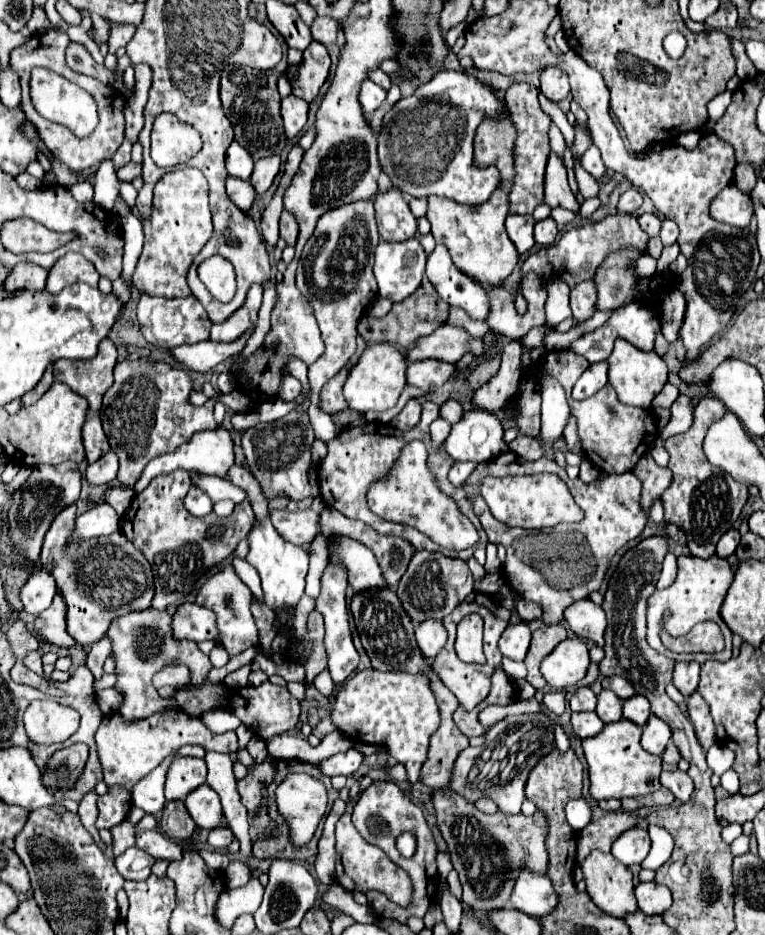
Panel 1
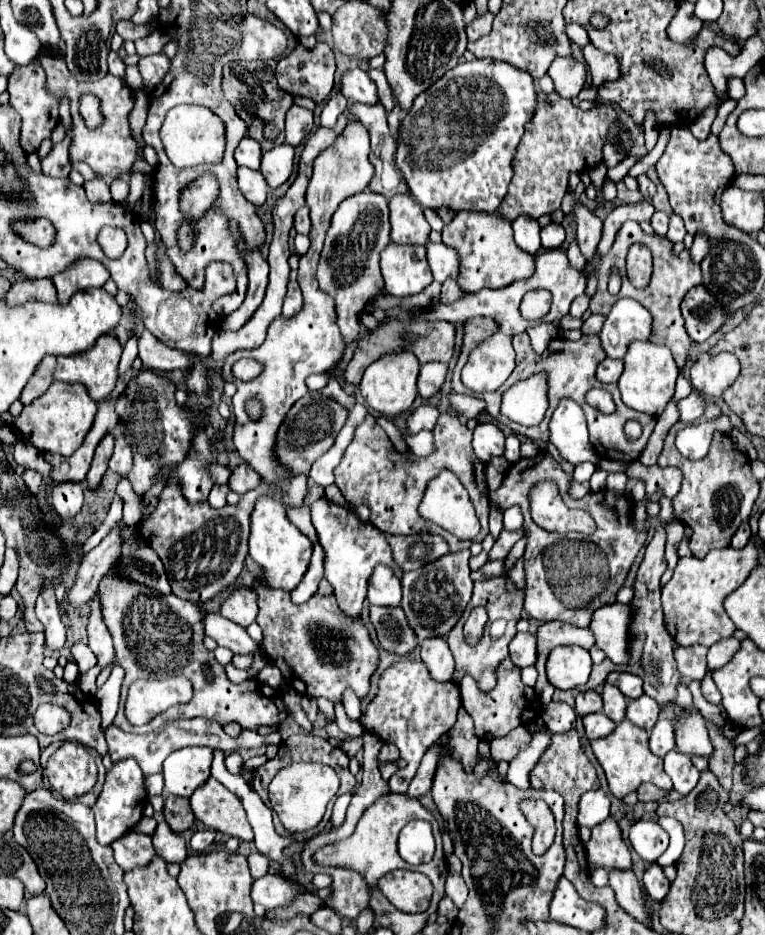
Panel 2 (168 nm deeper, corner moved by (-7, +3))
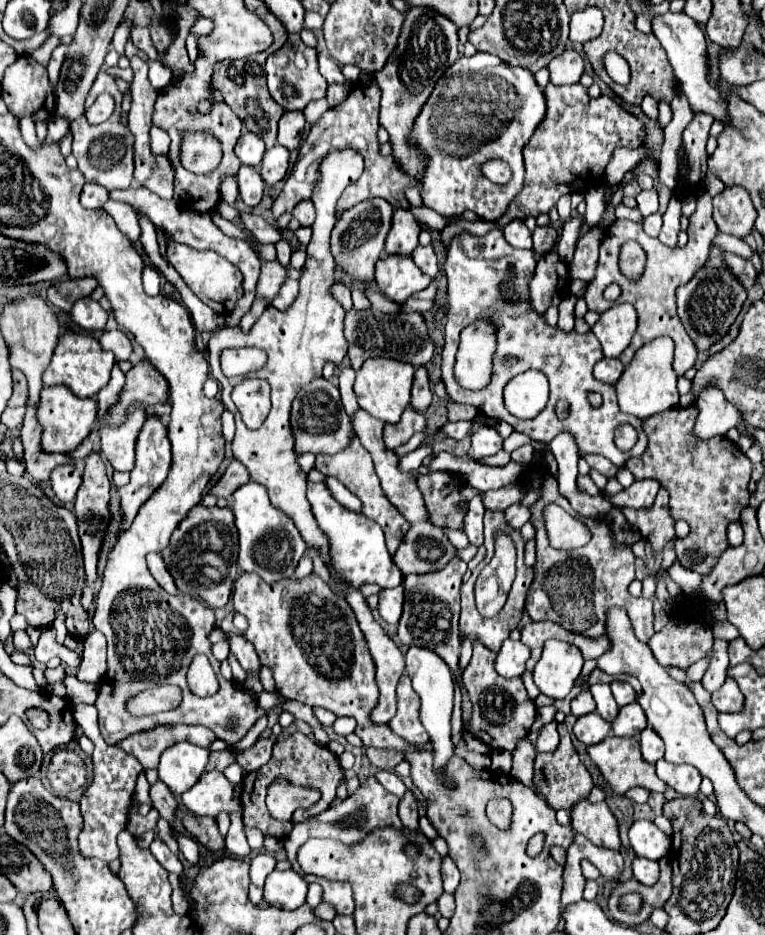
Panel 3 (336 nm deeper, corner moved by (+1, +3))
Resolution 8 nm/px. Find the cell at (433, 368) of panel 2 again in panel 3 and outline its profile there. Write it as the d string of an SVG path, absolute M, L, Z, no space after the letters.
M424 366L416 368L416 378L412 386L412 400L410 406L418 412L426 412L432 402L432 390L430 390L430 376Z

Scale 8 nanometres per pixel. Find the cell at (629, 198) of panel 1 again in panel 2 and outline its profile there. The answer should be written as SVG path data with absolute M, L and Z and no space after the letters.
M646 174L638 176L636 180L638 180L638 190L640 190L642 198L644 198L644 200L652 200L652 198L654 198L654 194L656 194L656 186L654 186L654 182L652 182L652 180L648 180L648 176L646 176Z

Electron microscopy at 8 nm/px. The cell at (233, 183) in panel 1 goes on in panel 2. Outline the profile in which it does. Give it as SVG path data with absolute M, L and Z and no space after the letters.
M238 168L238 186L240 192L244 194L244 198L248 198L248 202L252 202L254 206L262 206L266 196L268 196L268 186L264 176L258 170L246 170L246 168Z

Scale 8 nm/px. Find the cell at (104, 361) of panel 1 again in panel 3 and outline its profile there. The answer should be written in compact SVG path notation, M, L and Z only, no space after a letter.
M64 332L60 334L58 346L54 348L54 356L50 366L46 368L42 382L44 386L64 384L80 398L94 398L100 388L104 388L110 380L110 372L114 366L114 354L102 350L100 342L86 332Z

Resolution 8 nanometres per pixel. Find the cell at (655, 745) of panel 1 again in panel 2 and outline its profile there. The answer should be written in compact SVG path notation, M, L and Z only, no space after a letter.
M660 718L650 734L650 750L656 756L664 756L666 752L670 752L674 748L674 730L668 718Z

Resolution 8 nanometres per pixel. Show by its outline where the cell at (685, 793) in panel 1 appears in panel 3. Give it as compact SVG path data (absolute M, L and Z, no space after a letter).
M662 758L662 760L656 762L656 774L670 788L674 788L678 794L694 796L700 790L702 776L700 776L700 772L694 766L686 766L686 764L676 766L676 764L670 764L670 762L666 762Z

